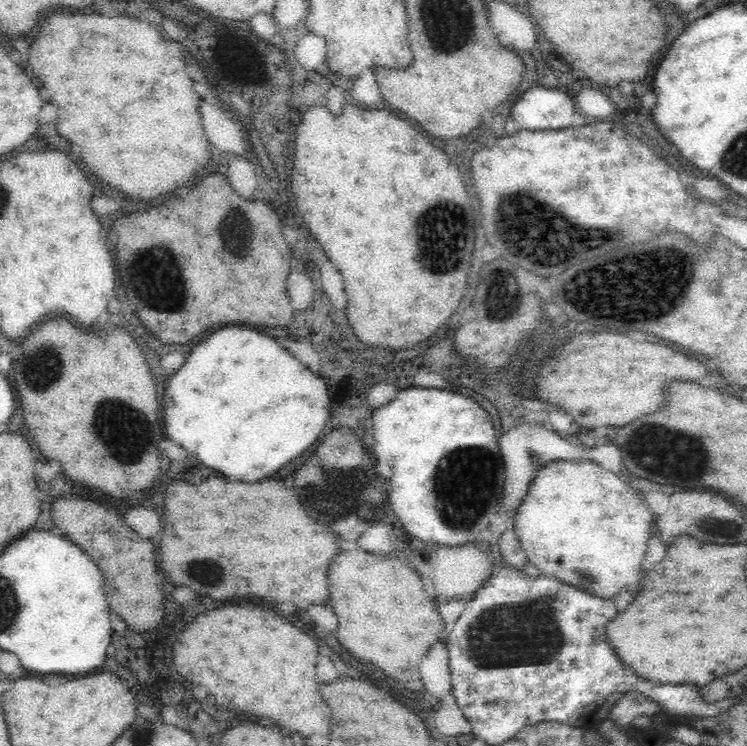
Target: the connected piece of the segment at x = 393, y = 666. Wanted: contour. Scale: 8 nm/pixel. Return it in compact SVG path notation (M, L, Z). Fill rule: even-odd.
M352 550L342 552L332 560L328 582L332 610L339 620L334 634L338 636L340 644L350 654L356 654L354 658L376 662L376 668L388 676L394 676L404 688L412 692L424 690L418 666L430 646L442 638L440 634L444 630L444 622L438 608L434 606L440 604L440 601L434 599L432 602L422 587L419 574L404 566L394 553L368 556L364 550Z

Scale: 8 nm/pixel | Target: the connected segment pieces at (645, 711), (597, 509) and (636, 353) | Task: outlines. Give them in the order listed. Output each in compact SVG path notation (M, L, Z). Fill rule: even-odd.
M629 694L617 700L617 703L609 712L608 718L614 725L624 728L631 726L632 720L637 716L648 715L653 717L656 714L661 714L658 703L650 701L642 695Z
M568 459L537 466L536 475L518 507L514 532L527 554L527 560L537 566L541 573L556 577L600 598L614 598L624 588L632 594L642 584L642 562L646 558L646 546L652 536L652 510L646 501L630 488L622 474L604 470L590 460L570 461Z
M588 332L576 334L566 346L554 350L546 362L540 364L540 378L536 384L536 398L540 398L545 405L560 406L570 412L573 423L578 430L592 430L593 428L618 427L634 422L640 416L652 414L664 406L664 388L670 380L684 380L684 382L698 382L706 378L708 370L702 362L686 358L682 352L674 352L662 344L652 342L634 342L628 336L612 334L612 332Z

